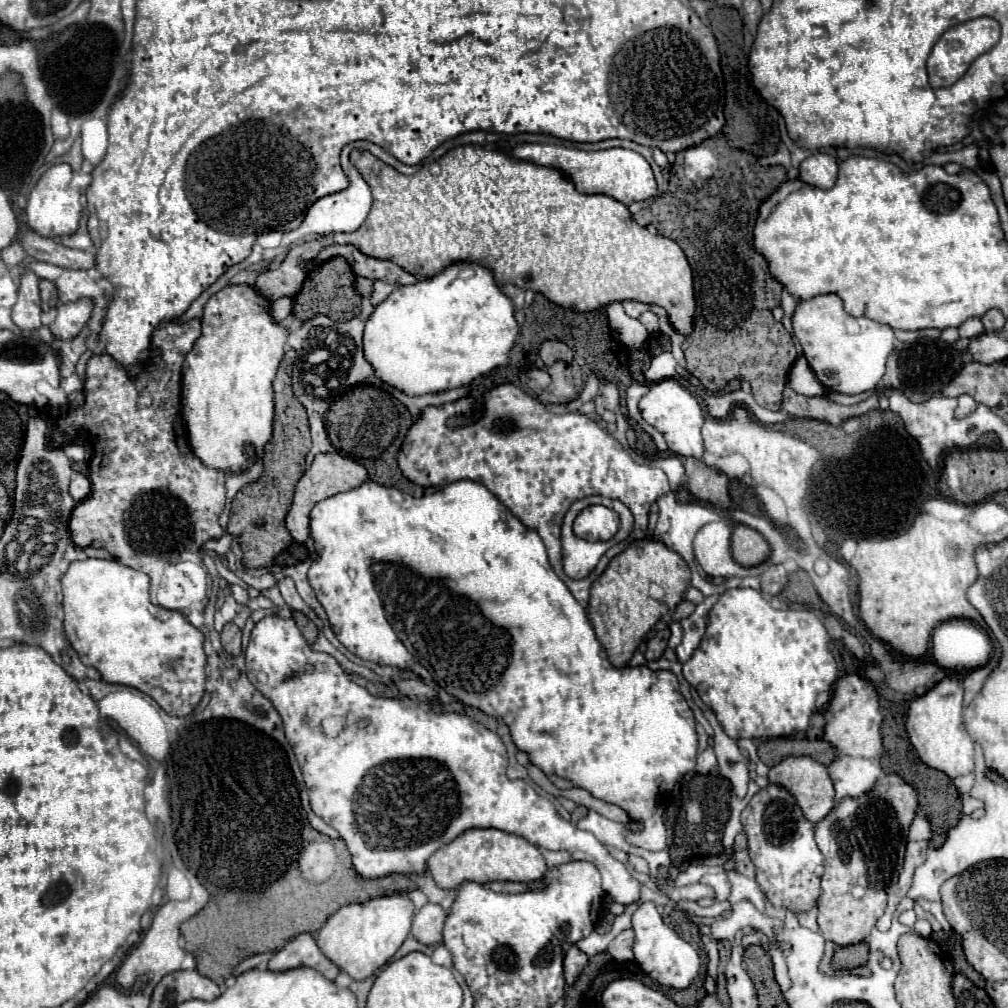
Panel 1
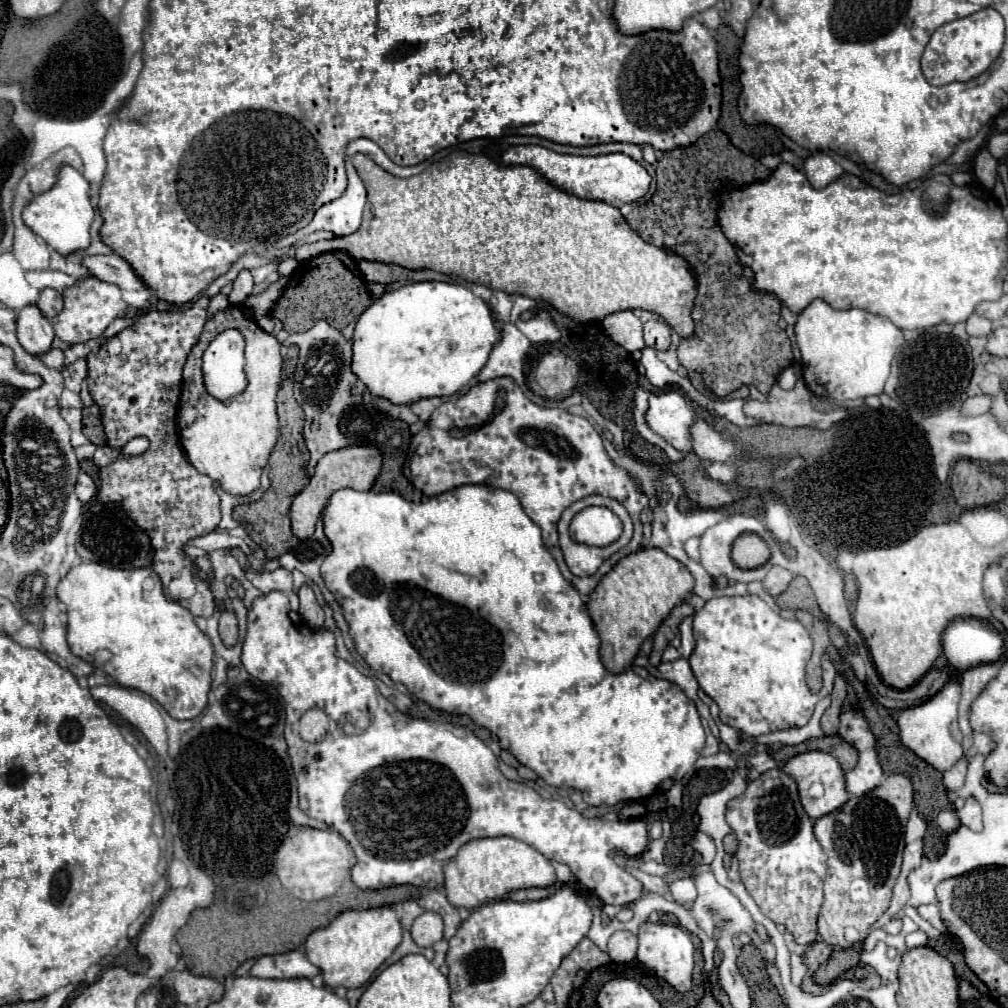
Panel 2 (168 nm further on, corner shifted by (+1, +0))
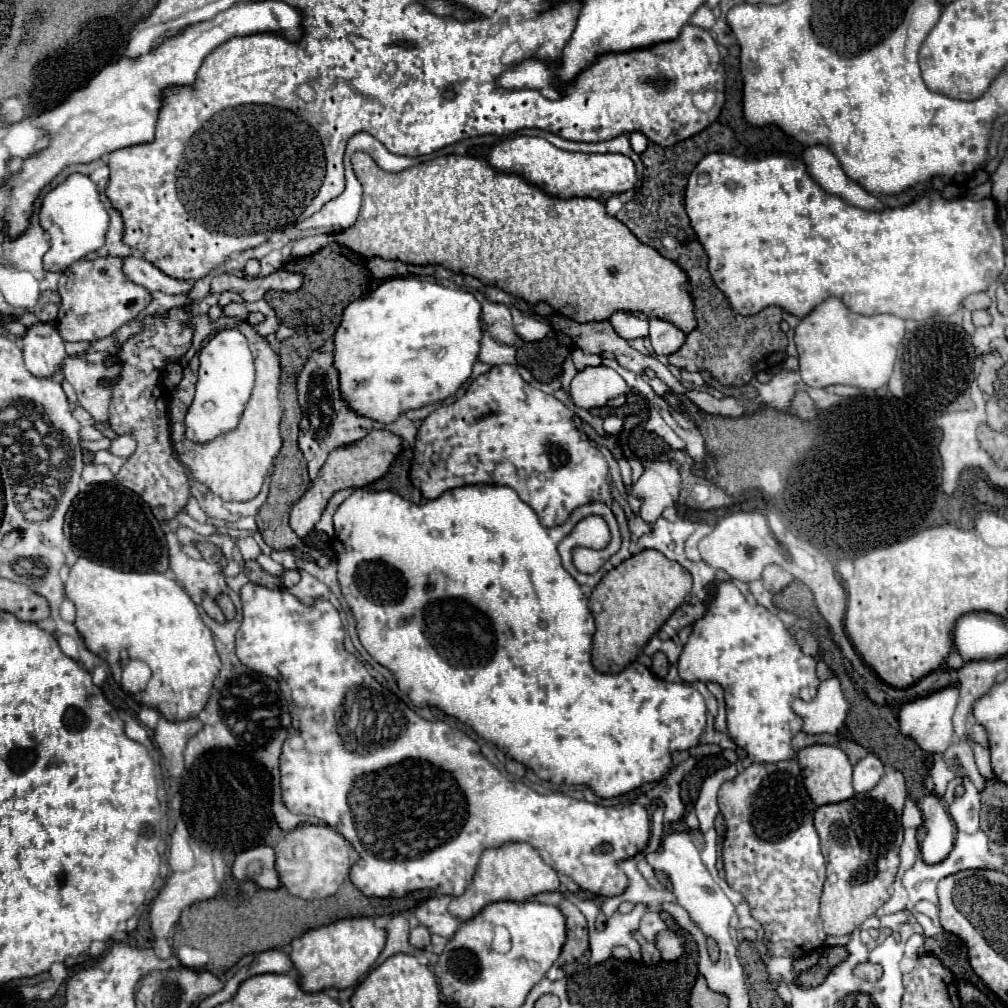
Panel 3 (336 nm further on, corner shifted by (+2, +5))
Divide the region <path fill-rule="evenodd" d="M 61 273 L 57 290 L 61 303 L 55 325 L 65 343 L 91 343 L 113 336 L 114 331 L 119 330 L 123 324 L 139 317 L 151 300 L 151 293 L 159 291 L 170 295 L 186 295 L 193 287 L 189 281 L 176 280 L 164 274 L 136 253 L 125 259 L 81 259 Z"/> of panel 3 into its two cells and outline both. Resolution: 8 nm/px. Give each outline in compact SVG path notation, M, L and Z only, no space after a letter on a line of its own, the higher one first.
M136 253L123 259L122 272L127 280L139 284L151 293L159 291L170 295L186 295L193 287L189 281L176 280L164 274Z
M123 257L97 258L96 260L81 259L62 271L58 283L58 294L61 303L55 325L65 343L84 341L91 343L95 340L113 336L123 324L127 324L139 317L151 300L151 292L139 284L127 280L122 272Z

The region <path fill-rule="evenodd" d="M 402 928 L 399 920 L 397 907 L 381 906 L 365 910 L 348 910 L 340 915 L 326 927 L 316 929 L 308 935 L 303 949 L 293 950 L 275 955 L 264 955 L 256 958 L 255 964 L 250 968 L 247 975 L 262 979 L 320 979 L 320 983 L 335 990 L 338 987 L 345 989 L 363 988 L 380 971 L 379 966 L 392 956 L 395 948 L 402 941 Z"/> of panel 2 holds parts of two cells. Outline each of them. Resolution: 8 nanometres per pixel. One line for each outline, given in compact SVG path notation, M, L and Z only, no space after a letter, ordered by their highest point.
M381 906L365 910L348 910L338 915L326 927L310 933L305 940L303 950L308 961L320 969L320 983L329 987L330 990L335 990L338 987L344 987L347 990L363 988L380 971L379 966L391 957L395 948L399 946L402 941L403 930L397 907Z
M303 949L256 958L247 975L262 979L317 979L320 969L305 957Z

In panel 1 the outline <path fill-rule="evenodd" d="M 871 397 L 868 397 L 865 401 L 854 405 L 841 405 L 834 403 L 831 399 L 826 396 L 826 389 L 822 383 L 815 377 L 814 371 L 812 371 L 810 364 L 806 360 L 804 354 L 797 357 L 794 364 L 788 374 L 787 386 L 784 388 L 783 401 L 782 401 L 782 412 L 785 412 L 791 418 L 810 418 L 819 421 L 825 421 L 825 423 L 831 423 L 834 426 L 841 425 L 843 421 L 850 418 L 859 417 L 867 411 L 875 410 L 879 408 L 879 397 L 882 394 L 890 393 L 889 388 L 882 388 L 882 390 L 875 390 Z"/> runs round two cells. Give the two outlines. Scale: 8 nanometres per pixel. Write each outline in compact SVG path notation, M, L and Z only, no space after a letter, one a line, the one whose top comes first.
M804 354L797 357L788 374L787 386L790 386L795 393L808 397L815 397L826 394L826 389L815 377L810 364Z
M786 386L783 392L781 410L791 418L816 419L837 426L845 420L859 417L867 411L879 408L879 397L882 394L890 393L890 389L882 388L882 390L875 390L873 393L865 401L847 406L834 403L826 395L815 397L799 395L790 386Z

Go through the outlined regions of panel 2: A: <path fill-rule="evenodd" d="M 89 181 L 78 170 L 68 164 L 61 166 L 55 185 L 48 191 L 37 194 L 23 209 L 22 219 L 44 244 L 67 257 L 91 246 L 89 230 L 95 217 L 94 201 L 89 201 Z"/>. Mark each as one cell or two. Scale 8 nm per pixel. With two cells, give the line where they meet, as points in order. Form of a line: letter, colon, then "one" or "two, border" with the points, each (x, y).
A: one

